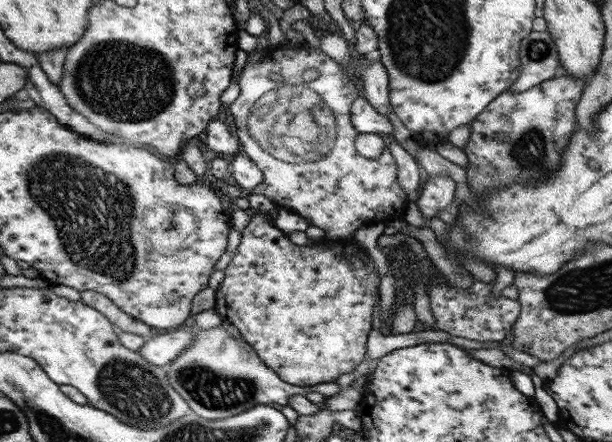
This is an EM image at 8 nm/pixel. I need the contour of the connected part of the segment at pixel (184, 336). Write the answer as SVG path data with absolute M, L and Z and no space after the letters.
M192 328L171 330L148 338L138 353L149 362L164 367L173 362L173 359L177 359L177 355L181 354L185 347L191 345L193 337L195 337L195 330Z

